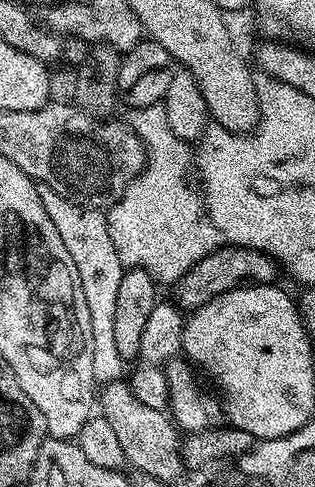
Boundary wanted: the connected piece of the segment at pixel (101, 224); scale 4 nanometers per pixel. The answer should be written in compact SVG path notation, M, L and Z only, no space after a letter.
M38 186L37 192L43 209L47 209L47 217L51 217L51 225L59 229L59 237L63 237L63 245L67 245L67 253L71 253L71 261L75 261L75 269L79 269L83 297L87 297L87 310L91 313L93 338L91 369L94 384L114 383L124 376L121 374L127 367L119 349L115 349L115 300L119 294L123 264L119 253L115 253L115 244L111 241L106 212L95 207L82 207L80 203L72 203L51 187Z

